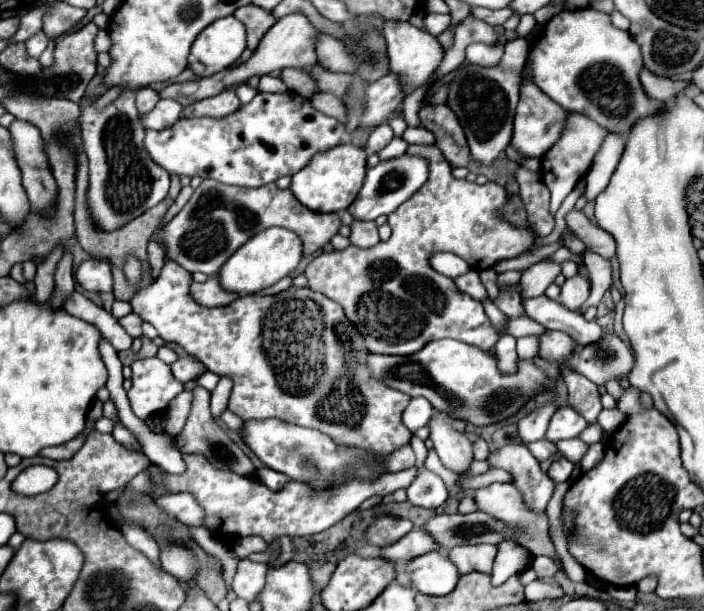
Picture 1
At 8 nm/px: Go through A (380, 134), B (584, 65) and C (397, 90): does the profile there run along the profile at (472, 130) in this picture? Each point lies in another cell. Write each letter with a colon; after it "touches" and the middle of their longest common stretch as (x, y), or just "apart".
A: apart
B: touches (527, 57)
C: apart

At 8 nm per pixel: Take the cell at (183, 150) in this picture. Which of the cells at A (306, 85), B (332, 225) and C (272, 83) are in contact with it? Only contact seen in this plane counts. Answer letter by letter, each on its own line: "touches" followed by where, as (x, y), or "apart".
A: touches (298, 94)
B: touches (236, 184)
C: touches (272, 91)

